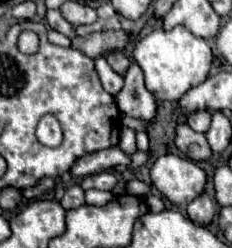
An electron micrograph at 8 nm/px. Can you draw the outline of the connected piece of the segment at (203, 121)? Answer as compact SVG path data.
M194 111L194 113L188 115L188 125L190 125L194 131L206 133L208 127L210 127L210 119L212 119L212 113L210 113L210 111Z

